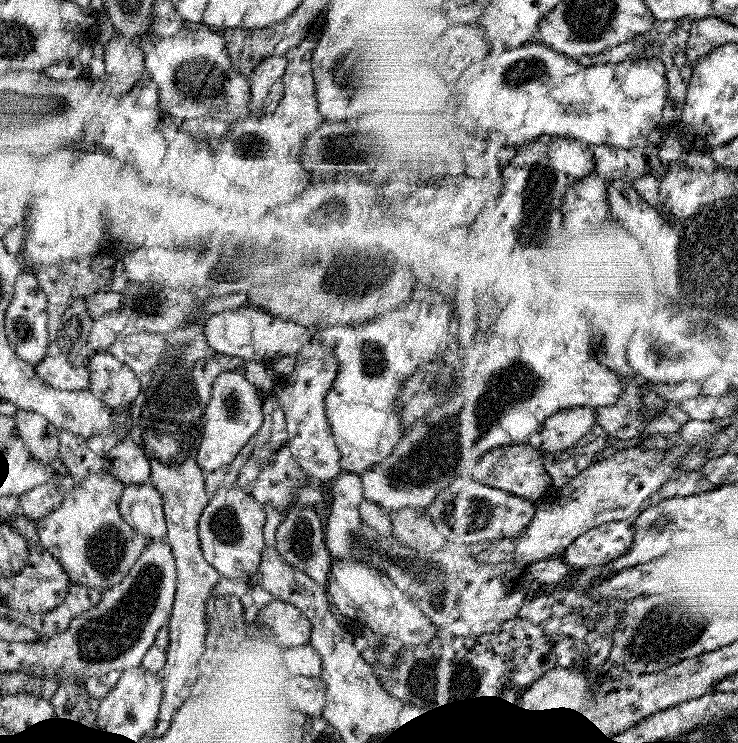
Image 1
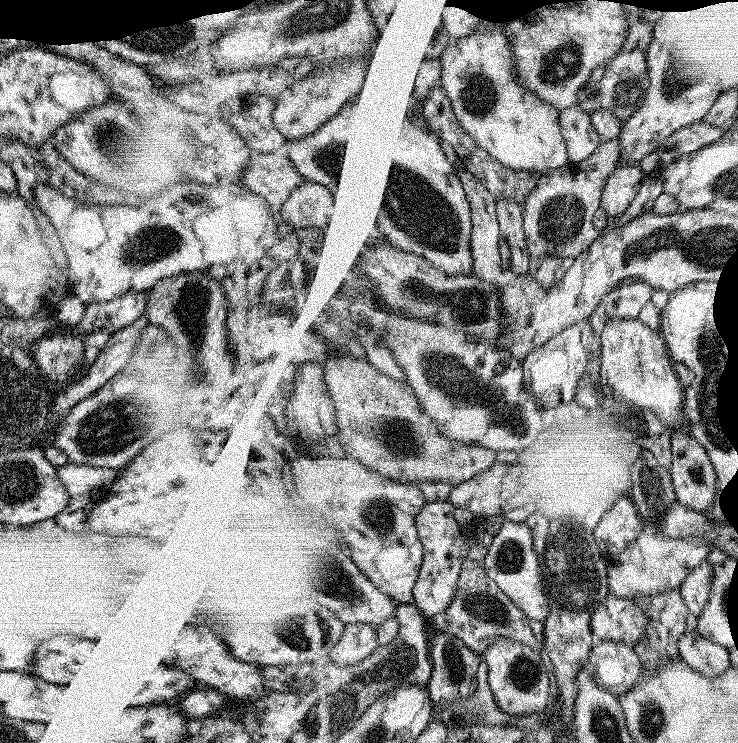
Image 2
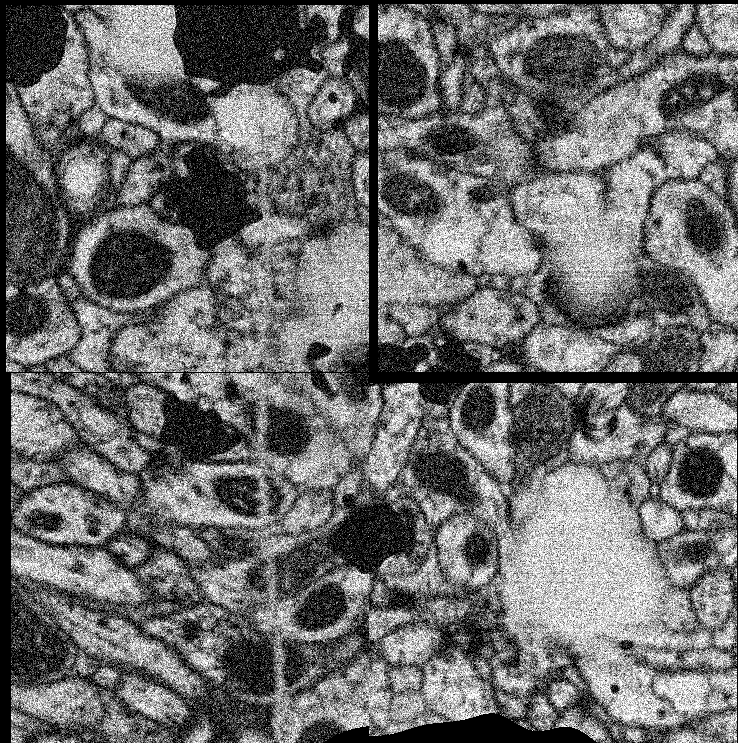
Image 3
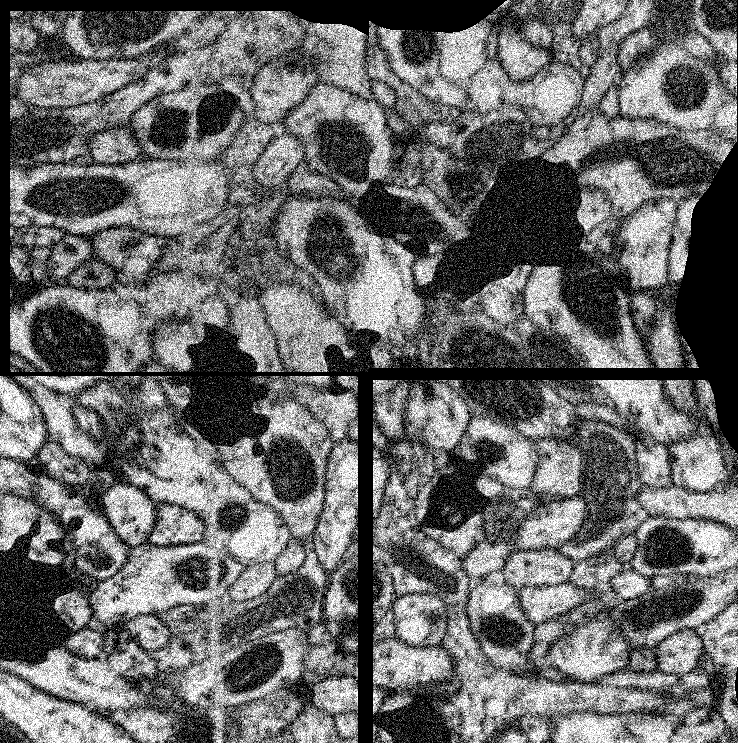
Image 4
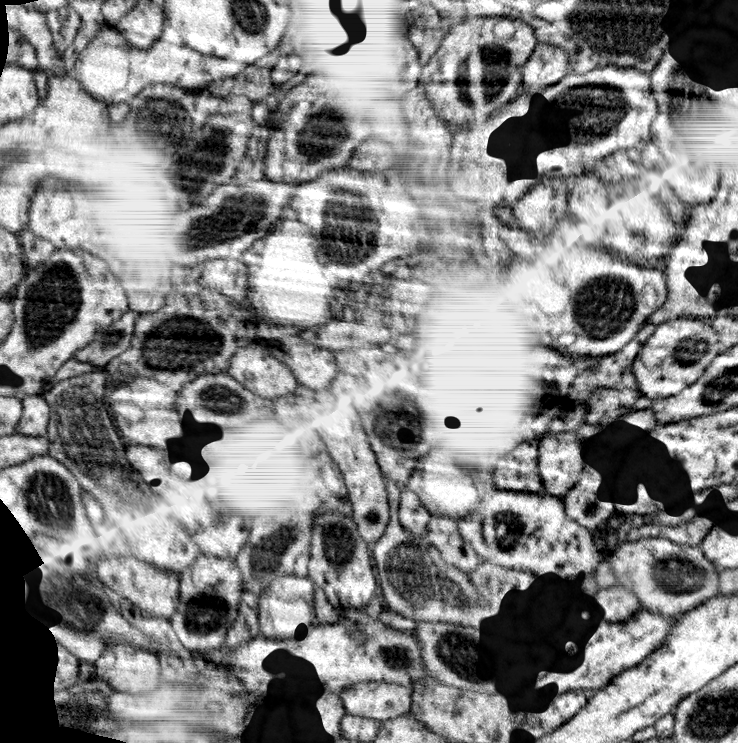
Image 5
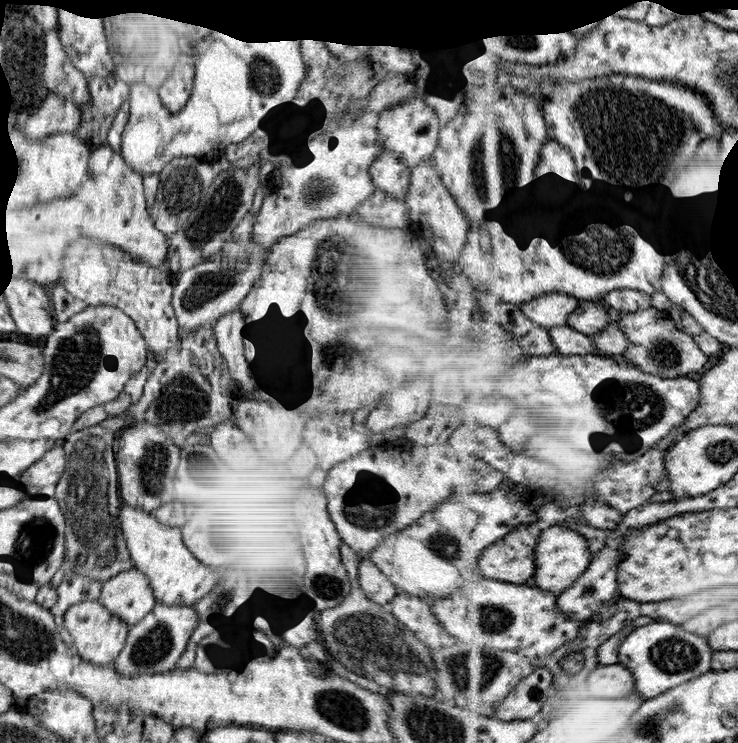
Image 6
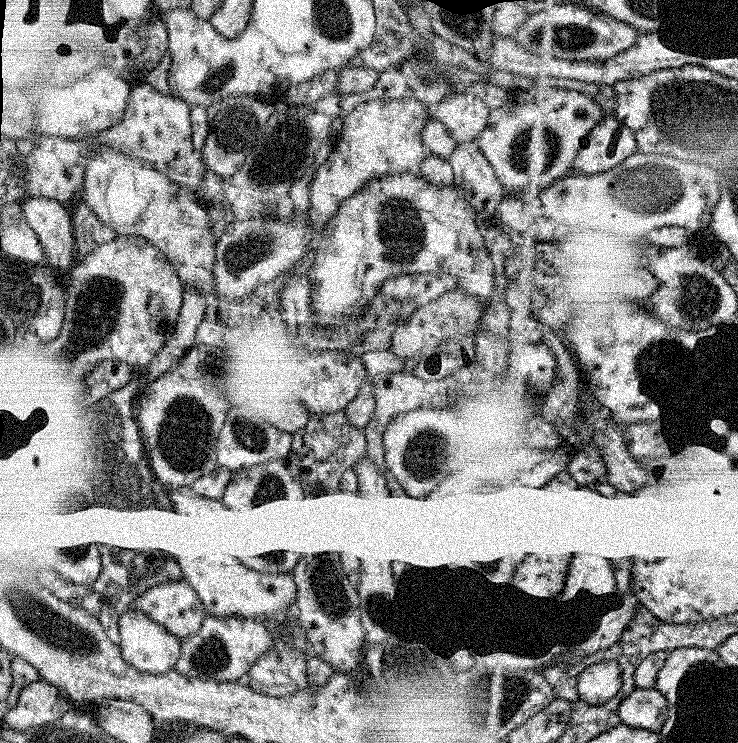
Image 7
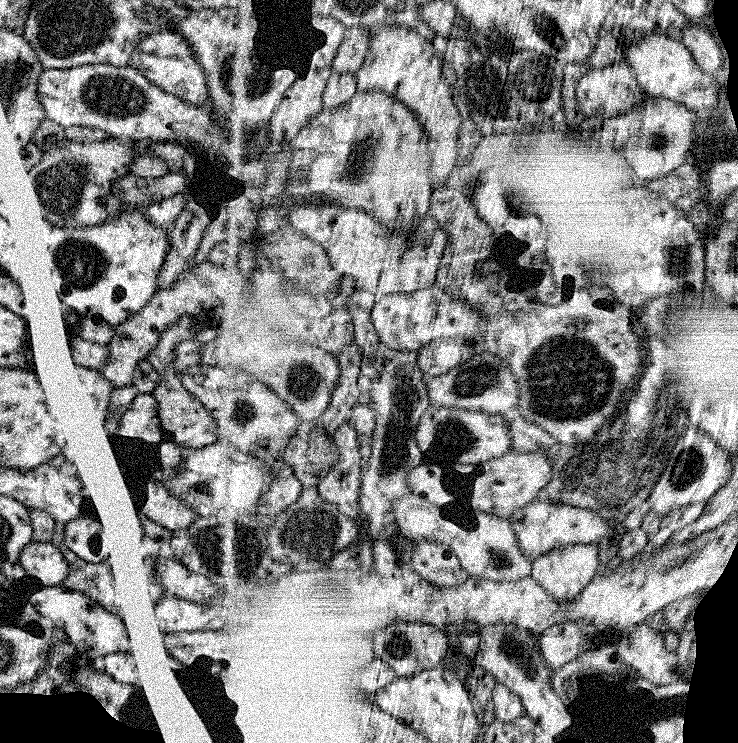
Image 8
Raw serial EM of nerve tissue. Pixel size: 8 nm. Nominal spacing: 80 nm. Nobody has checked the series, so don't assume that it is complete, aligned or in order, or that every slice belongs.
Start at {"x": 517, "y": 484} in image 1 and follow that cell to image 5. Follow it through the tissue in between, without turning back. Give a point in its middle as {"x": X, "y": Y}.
{"x": 519, "y": 471}

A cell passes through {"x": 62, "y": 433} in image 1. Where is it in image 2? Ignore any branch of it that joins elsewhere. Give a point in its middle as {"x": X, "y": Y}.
{"x": 667, "y": 618}

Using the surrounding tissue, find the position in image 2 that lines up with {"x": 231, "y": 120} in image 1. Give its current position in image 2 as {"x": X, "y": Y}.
{"x": 537, "y": 265}

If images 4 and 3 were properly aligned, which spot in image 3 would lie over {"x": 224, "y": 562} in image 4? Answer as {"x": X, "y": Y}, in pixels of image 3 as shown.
{"x": 275, "y": 487}

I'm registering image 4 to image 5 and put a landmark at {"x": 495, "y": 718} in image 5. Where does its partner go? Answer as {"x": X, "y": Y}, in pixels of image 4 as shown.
{"x": 226, "y": 728}

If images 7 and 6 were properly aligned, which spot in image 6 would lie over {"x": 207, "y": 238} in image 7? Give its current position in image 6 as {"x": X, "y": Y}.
{"x": 163, "y": 290}

